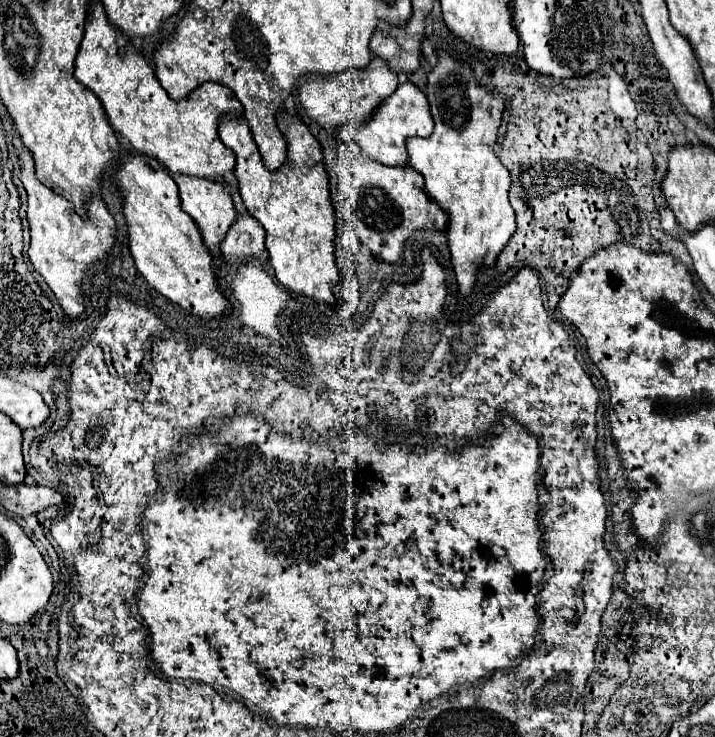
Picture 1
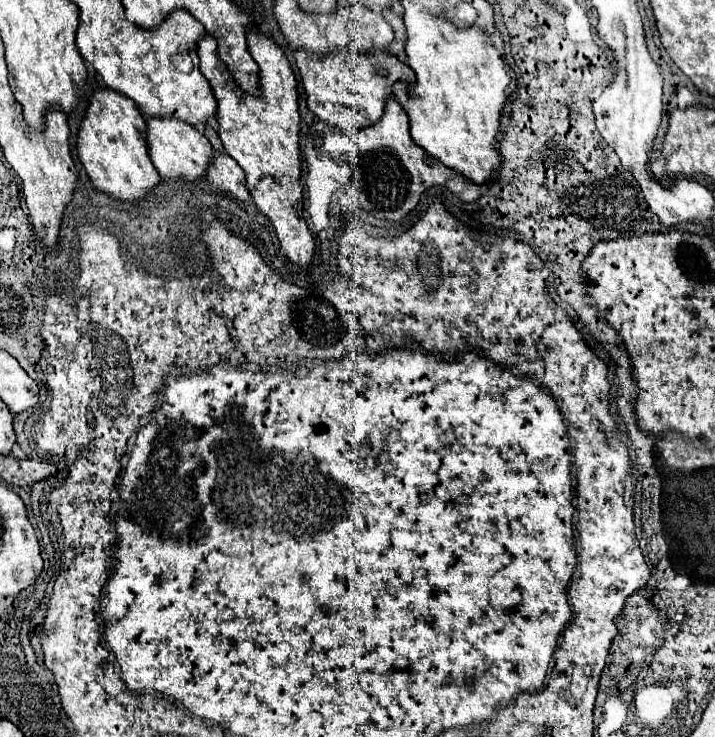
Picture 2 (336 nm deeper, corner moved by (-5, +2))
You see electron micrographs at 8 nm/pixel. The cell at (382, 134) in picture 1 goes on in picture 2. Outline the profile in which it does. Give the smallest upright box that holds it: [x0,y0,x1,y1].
[296,51,416,129]

